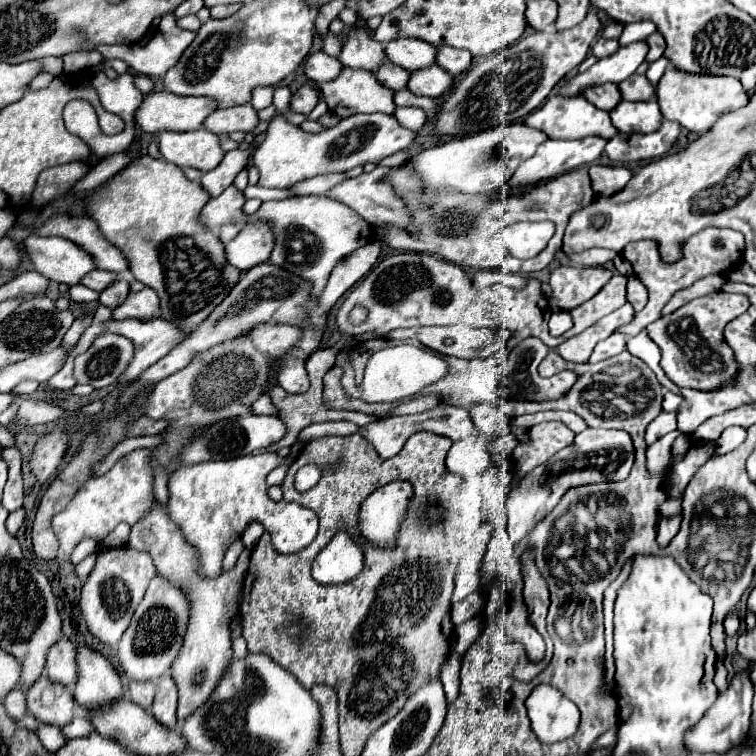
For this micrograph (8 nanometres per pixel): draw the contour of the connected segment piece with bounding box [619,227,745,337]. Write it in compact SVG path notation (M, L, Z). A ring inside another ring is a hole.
M705 227L703 231L695 233L687 243L685 243L685 257L677 261L677 265L665 265L657 253L657 245L653 241L637 241L629 243L621 255L631 263L633 273L645 281L649 289L649 303L643 307L643 311L637 313L633 319L633 325L627 325L625 329L619 329L625 335L637 335L641 329L645 329L651 321L661 317L661 309L665 303L681 289L691 287L695 281L707 277L707 275L725 275L731 269L737 269L743 263L743 253L745 253L745 239L743 233L733 231L733 229L719 229L719 227Z

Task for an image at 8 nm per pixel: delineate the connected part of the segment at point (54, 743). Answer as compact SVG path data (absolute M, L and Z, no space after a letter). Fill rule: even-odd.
M41 725L39 731L37 731L37 735L39 735L41 743L45 745L45 749L49 749L53 753L67 743L67 737L61 733L61 729L57 729L53 725Z

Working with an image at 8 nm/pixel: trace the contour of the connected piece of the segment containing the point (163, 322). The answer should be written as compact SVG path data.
M155 317L153 321L147 321L147 323L133 321L133 319L111 321L107 325L107 329L111 333L121 333L121 335L129 337L135 345L135 357L133 357L129 369L119 377L121 385L135 381L149 365L153 365L161 357L165 357L173 347L177 347L181 341L185 341L191 333L163 317Z

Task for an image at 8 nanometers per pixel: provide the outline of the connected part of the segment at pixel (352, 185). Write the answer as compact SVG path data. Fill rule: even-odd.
M379 165L371 173L361 173L359 177L353 177L353 179L343 181L341 185L335 185L327 195L331 195L333 199L343 201L351 209L355 209L371 225L397 225L397 227L405 229L409 223L413 223L413 217L411 217L405 201L393 191L393 187L387 179L389 171L391 171L391 167L381 167Z

